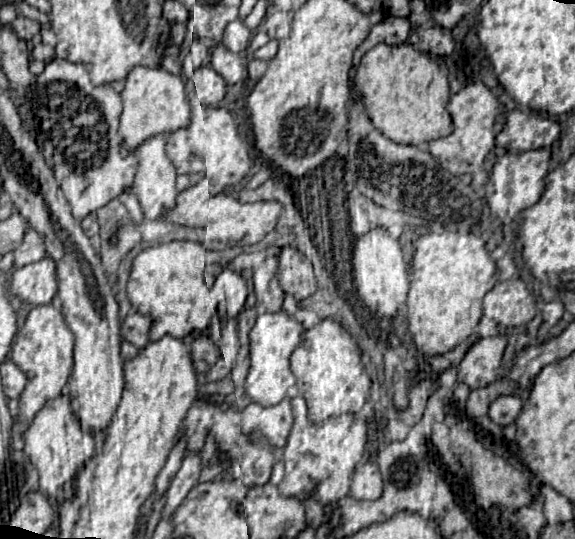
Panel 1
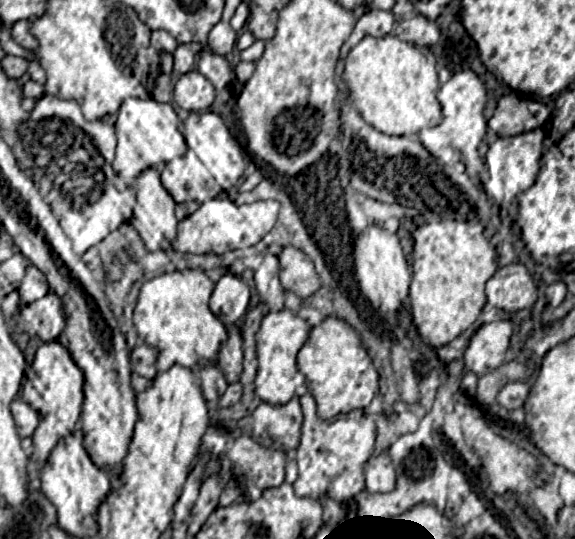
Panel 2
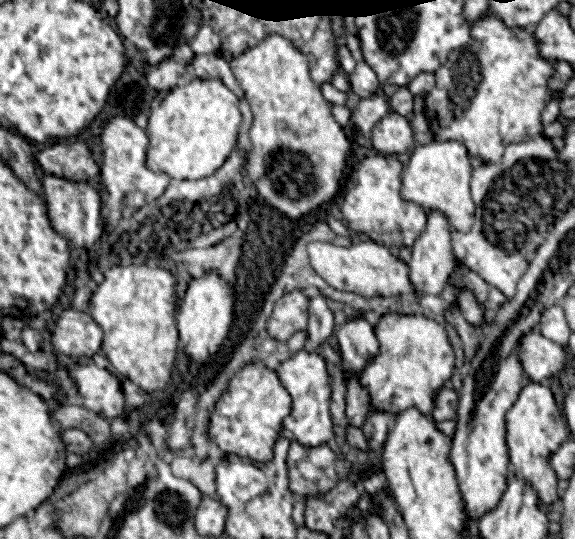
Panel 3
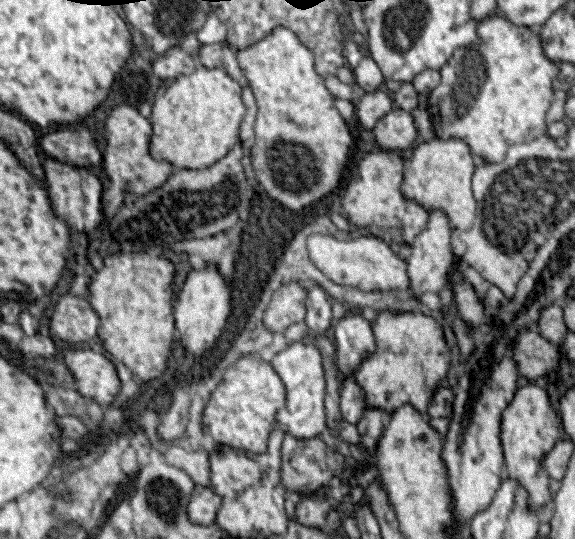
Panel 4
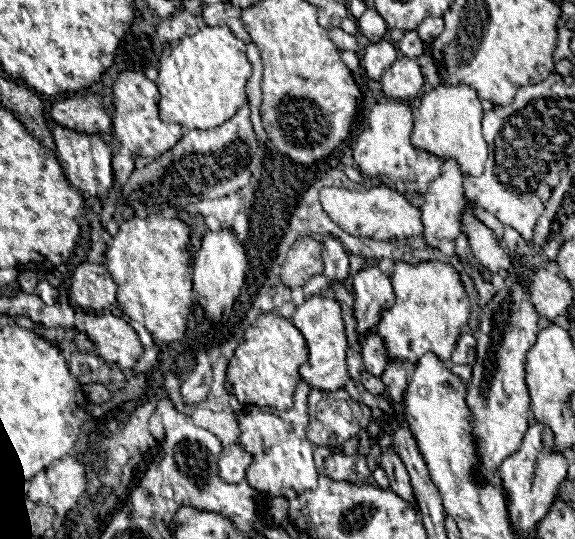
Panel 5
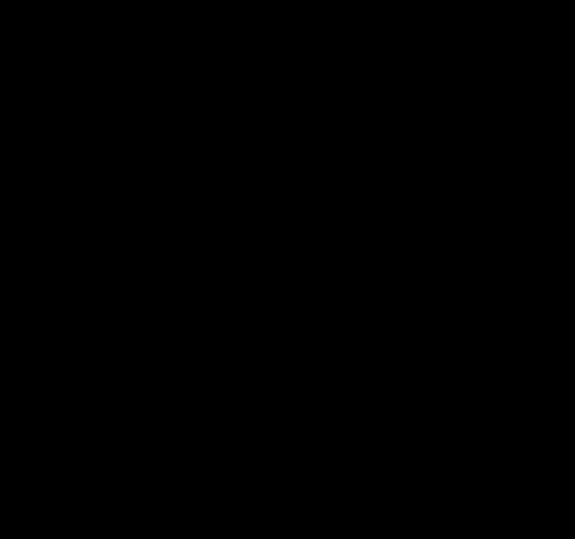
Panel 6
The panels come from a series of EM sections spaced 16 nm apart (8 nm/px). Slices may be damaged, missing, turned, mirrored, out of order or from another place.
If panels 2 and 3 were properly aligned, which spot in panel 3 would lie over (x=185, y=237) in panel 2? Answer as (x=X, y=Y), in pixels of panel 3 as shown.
(x=402, y=279)

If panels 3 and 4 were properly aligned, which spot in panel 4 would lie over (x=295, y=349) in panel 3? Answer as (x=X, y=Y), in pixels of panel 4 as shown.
(x=292, y=342)

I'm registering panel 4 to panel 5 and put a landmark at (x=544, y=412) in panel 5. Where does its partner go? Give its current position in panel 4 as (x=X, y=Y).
(x=517, y=472)

